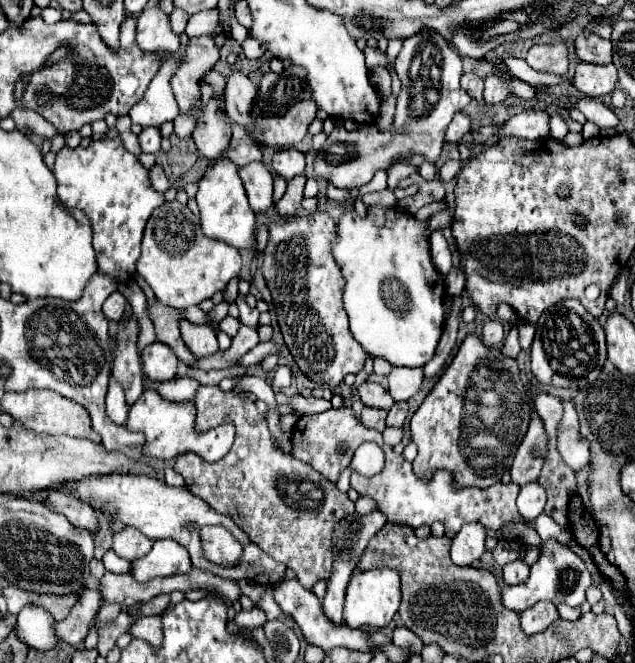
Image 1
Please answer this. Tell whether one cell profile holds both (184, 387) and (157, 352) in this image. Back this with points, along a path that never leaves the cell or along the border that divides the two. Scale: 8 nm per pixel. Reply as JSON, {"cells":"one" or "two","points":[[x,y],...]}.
{"cells":"two","points":[[144,375],[147,376],[147,378],[150,378],[151,380],[156,380],[160,383],[168,382],[178,377]]}

